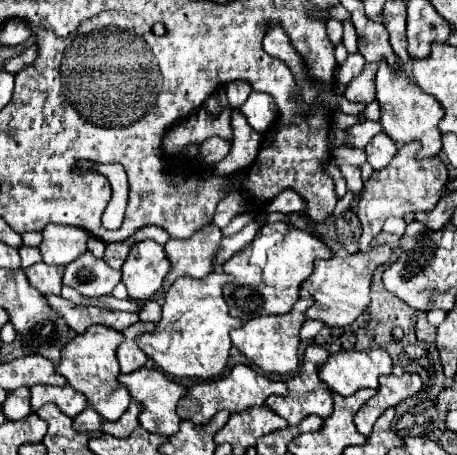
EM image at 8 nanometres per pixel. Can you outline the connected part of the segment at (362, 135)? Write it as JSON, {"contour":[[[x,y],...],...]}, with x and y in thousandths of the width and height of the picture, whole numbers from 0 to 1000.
{"contour":[[[796,266],[779,279],[766,284],[766,301],[770,301],[770,323],[801,323],[801,314],[836,288],[836,275],[827,266]]]}

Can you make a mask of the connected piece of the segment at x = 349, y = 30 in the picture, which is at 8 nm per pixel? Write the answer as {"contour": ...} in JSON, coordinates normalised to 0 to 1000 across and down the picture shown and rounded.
{"contour":[[[753,46],[753,95],[766,116],[783,116],[783,81],[779,81],[775,55],[766,46]]]}

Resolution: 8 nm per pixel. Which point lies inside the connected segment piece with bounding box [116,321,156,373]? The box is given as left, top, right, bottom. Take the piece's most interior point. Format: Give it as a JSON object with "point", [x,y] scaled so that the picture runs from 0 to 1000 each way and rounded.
{"point":[284,785]}

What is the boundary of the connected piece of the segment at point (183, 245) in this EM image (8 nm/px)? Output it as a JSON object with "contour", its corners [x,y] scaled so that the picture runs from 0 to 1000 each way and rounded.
{"contour":[[[455,490],[446,508],[429,508],[420,525],[372,525],[359,538],[359,547],[363,547],[368,569],[376,574],[376,596],[352,631],[357,646],[394,604],[446,609],[451,600],[460,600],[464,565],[477,547],[481,525],[486,525],[486,512],[468,490]]]}

